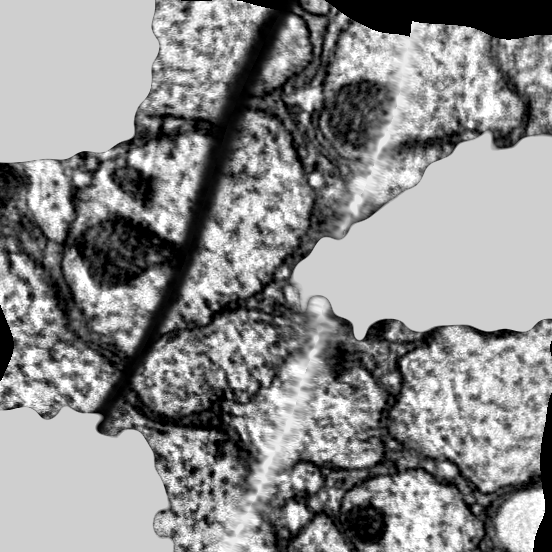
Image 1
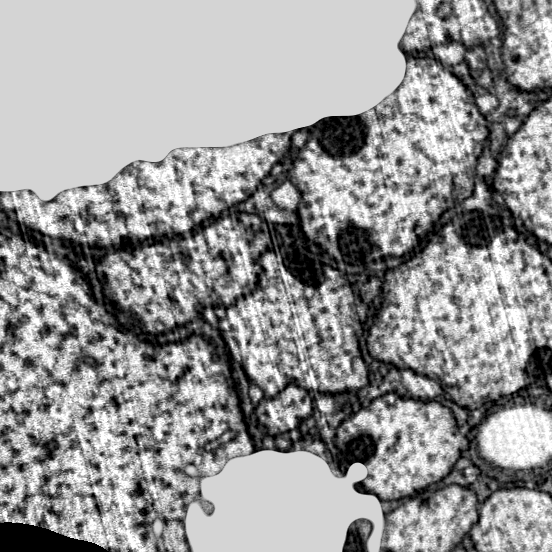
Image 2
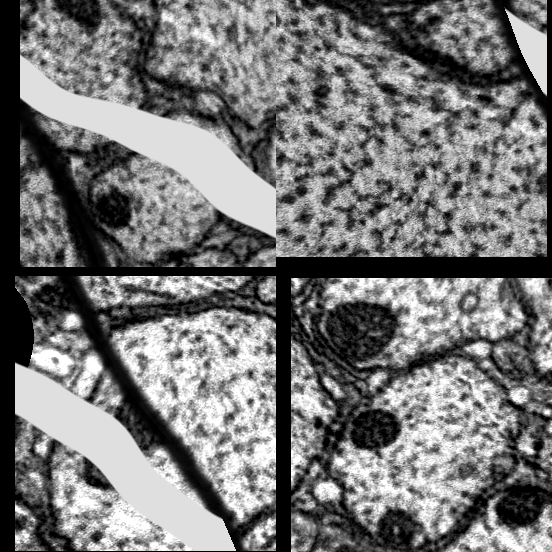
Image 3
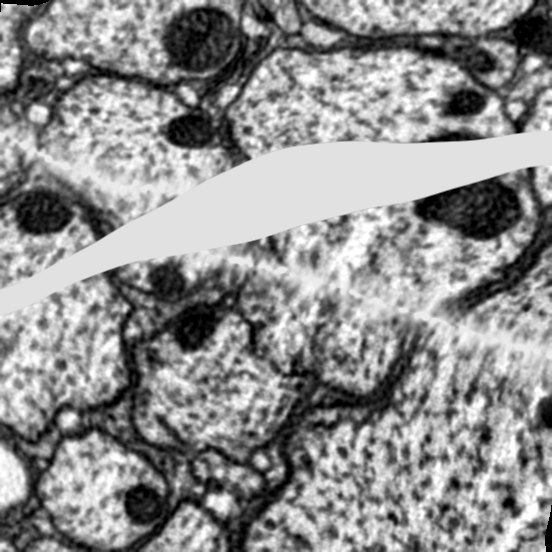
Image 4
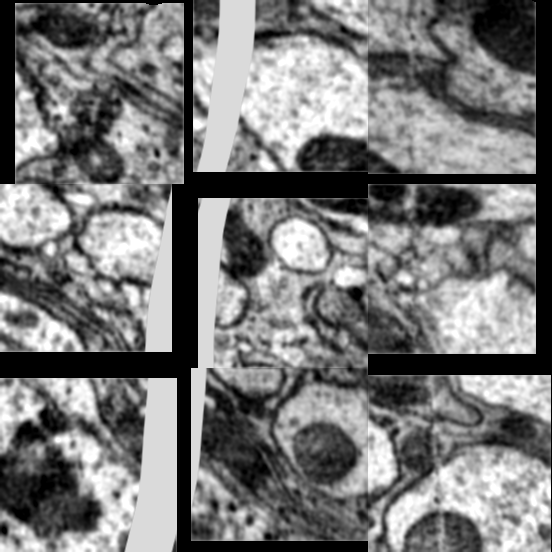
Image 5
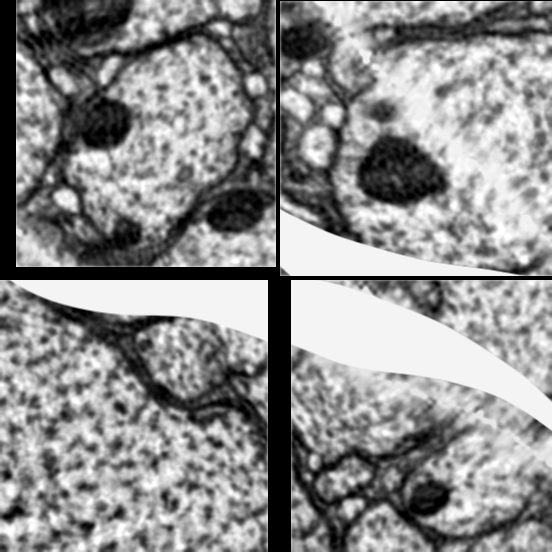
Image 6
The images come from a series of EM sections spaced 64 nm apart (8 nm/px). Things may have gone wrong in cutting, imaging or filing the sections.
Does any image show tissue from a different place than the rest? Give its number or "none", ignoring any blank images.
5

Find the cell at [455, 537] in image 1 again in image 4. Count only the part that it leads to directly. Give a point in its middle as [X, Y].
[106, 499]

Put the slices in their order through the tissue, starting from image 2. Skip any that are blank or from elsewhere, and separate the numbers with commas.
2, 3, 6, 4, 1

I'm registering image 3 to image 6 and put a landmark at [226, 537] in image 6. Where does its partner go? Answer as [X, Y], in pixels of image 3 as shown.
[503, 225]

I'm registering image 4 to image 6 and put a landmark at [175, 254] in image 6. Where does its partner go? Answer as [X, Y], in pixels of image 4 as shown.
[101, 285]

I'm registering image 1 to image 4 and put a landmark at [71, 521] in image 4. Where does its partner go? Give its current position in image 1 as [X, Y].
[444, 551]

